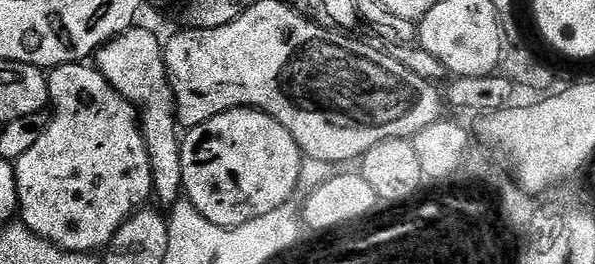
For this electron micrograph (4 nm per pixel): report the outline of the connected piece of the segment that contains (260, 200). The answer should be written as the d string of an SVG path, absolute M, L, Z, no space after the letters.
M236 107L235 110L227 110L217 117L213 117L210 121L204 122L203 125L190 128L182 138L180 151L180 165L182 166L183 174L183 193L184 196L196 207L196 211L203 217L207 217L207 221L211 221L220 227L238 227L247 221L255 221L255 217L261 217L266 213L274 212L279 207L286 206L292 199L296 187L300 186L301 167L304 163L301 150L298 148L298 143L292 137L287 129L280 125L269 114L263 114L262 111L257 111L249 107Z

